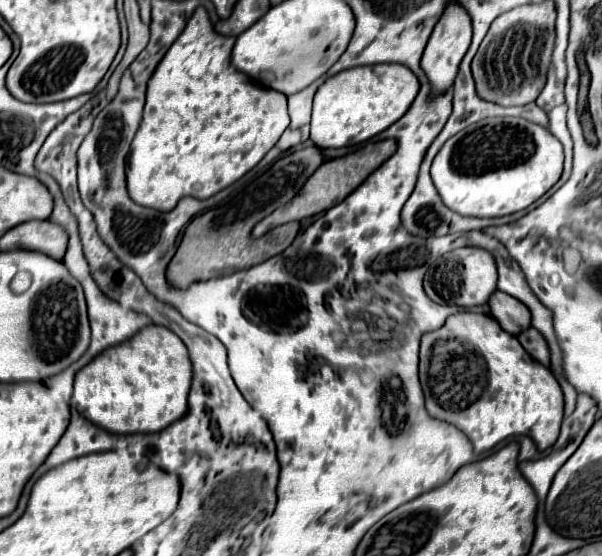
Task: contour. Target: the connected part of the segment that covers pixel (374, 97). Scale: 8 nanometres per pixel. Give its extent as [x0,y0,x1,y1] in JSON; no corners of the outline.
[311,64,419,148]

